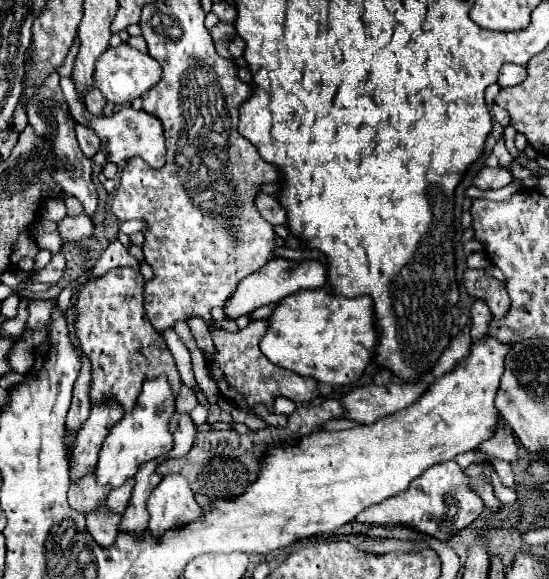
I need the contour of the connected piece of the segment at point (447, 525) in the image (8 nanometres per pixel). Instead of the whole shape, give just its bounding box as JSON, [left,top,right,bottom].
[357,462,485,538]

